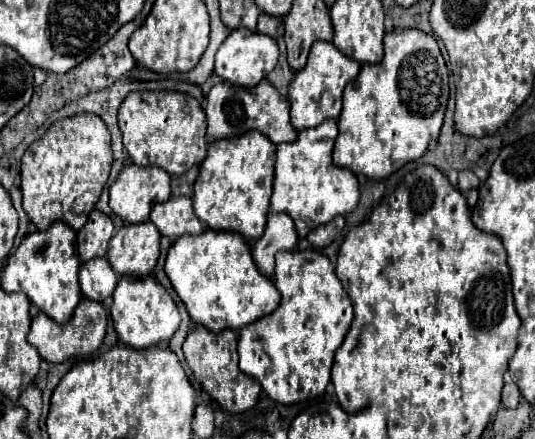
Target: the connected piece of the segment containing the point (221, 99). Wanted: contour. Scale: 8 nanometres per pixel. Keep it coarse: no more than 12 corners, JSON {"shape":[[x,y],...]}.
{"shape":[[263,79],[207,95],[207,137],[293,143],[289,101]]}

